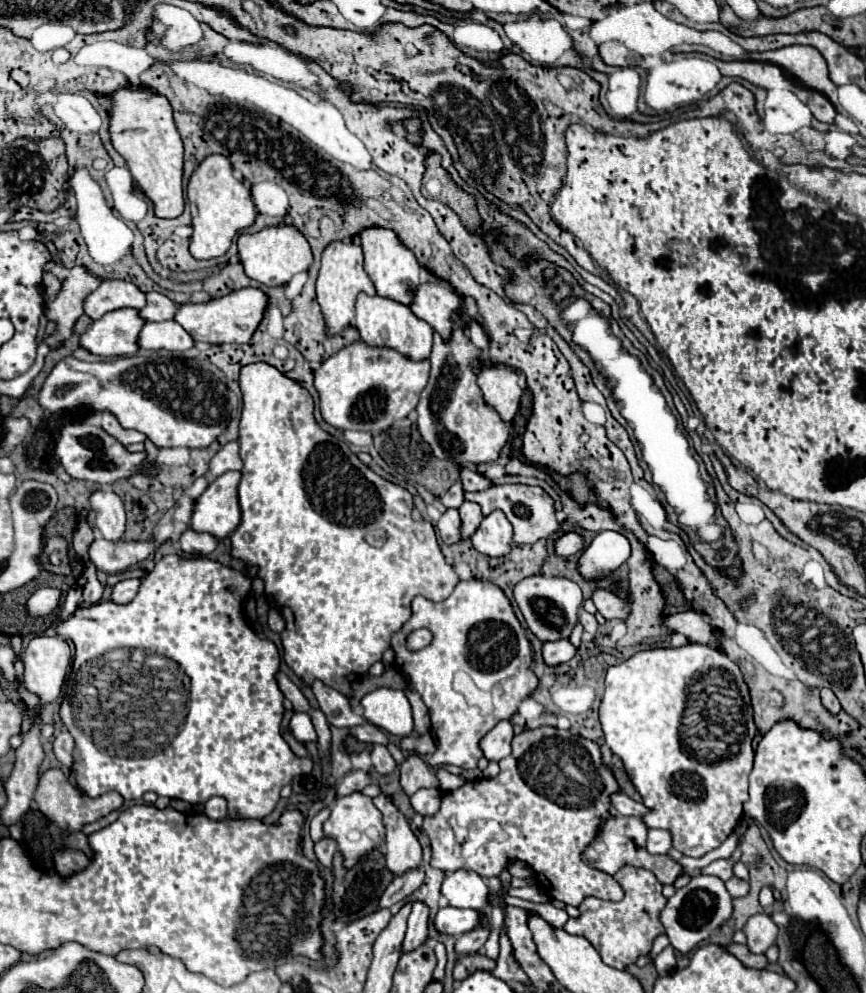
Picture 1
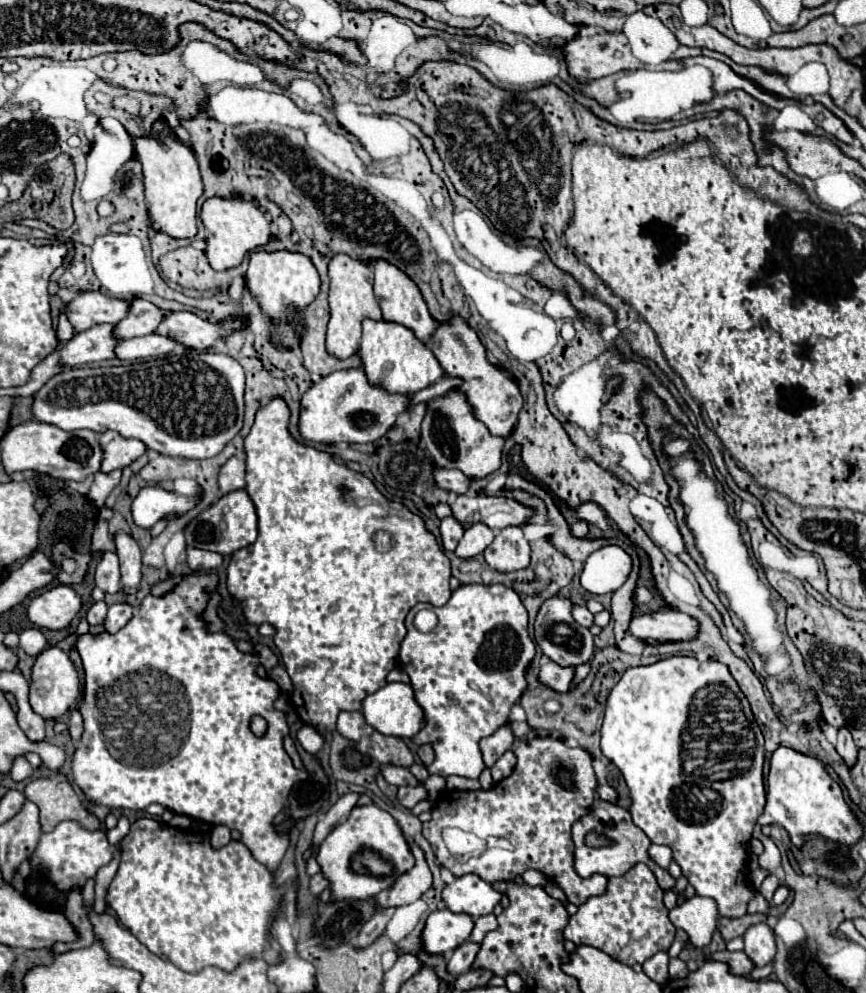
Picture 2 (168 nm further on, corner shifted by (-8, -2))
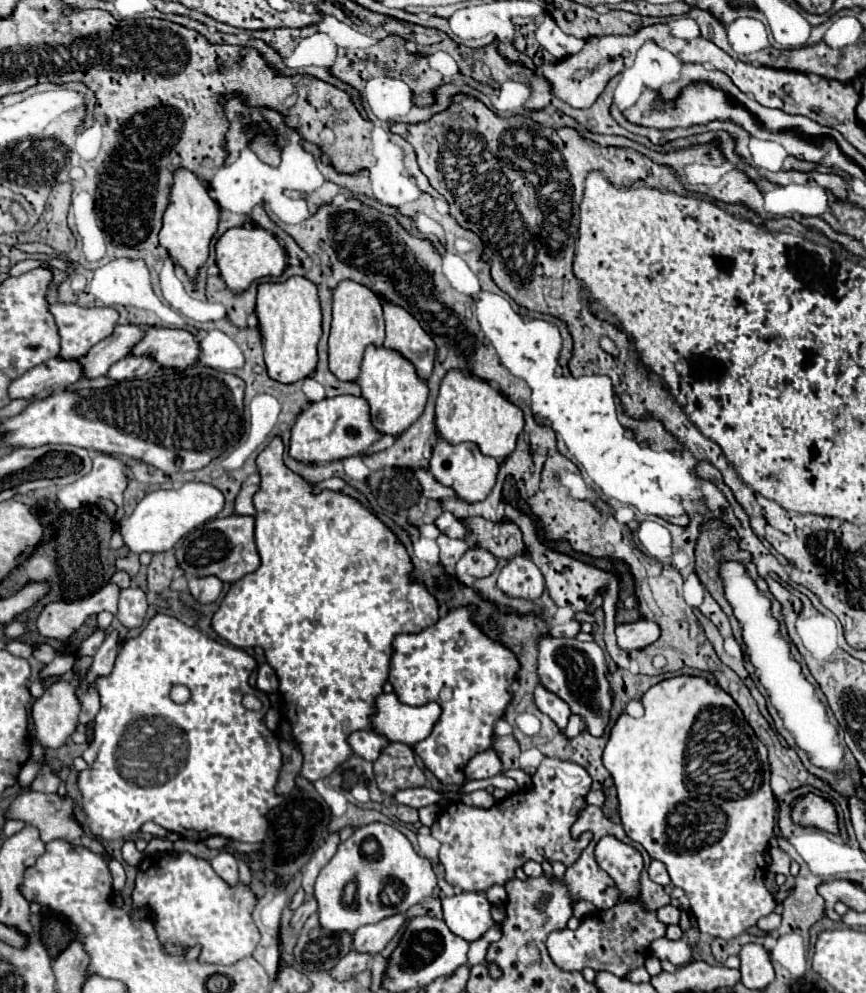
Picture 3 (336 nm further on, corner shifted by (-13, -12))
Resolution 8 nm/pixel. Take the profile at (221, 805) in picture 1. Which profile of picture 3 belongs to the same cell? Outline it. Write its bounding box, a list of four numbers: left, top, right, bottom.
[212,852,238,884]

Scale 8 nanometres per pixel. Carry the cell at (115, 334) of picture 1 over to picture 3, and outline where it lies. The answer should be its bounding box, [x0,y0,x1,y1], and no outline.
[8,358,82,398]

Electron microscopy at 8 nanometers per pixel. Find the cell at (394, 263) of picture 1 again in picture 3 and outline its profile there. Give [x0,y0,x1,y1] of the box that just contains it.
[384,300,436,378]

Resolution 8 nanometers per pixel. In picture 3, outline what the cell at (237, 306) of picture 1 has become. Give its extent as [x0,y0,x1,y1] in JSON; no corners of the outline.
[132,326,200,368]

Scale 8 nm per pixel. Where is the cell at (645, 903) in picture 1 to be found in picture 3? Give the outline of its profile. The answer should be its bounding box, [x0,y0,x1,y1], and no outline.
[546,836,668,976]

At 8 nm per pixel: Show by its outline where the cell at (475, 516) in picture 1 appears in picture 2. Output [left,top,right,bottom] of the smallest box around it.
[455,524,495,558]

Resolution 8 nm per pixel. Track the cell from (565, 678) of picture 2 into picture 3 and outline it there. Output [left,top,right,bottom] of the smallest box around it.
[534,684,570,730]

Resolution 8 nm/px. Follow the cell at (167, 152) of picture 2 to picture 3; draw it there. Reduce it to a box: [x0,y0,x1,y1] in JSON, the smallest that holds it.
[158,168,218,278]

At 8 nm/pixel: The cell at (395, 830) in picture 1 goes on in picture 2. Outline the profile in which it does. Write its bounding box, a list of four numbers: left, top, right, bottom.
[375,844,431,910]

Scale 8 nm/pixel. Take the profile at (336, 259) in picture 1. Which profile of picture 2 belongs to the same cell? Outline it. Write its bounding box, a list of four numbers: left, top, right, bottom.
[327,254,381,358]

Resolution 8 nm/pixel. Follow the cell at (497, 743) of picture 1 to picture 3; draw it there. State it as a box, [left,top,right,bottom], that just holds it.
[464,748,502,780]

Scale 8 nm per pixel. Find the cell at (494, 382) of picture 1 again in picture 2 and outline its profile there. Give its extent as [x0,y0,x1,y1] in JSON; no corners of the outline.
[433,316,523,438]

